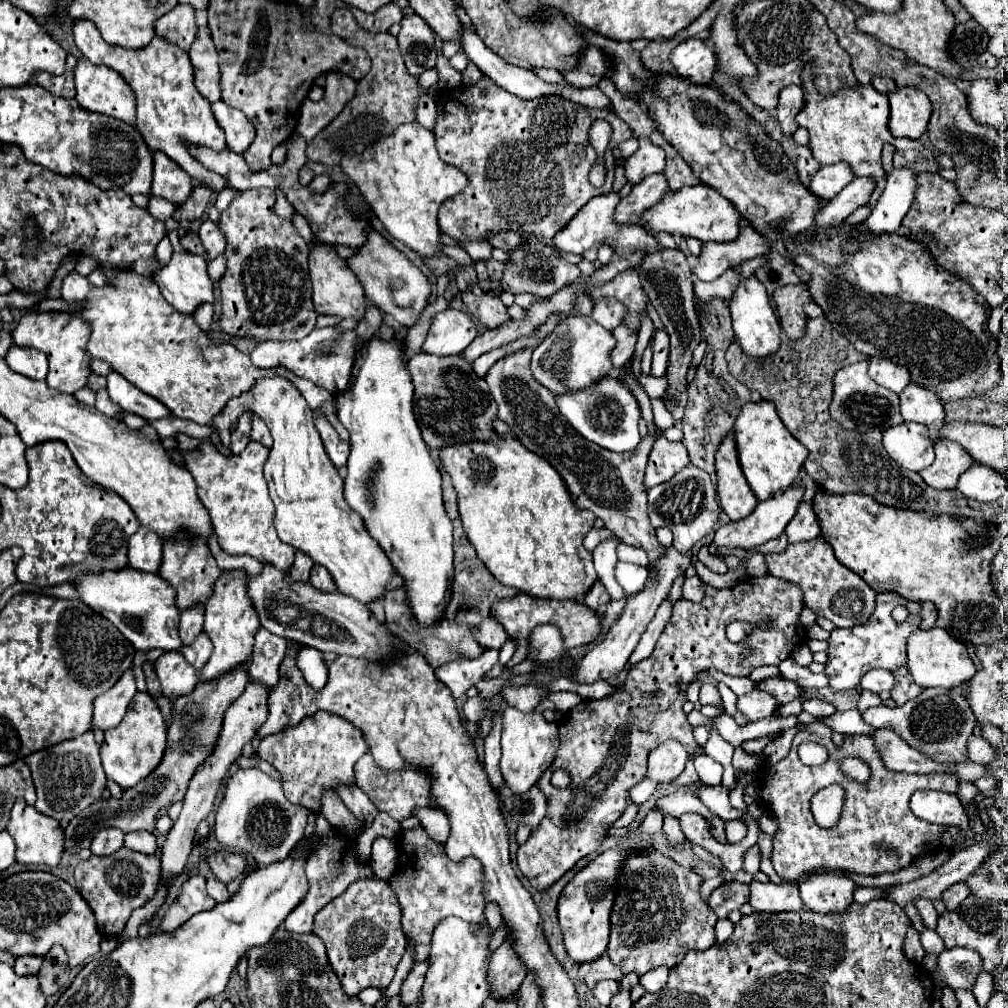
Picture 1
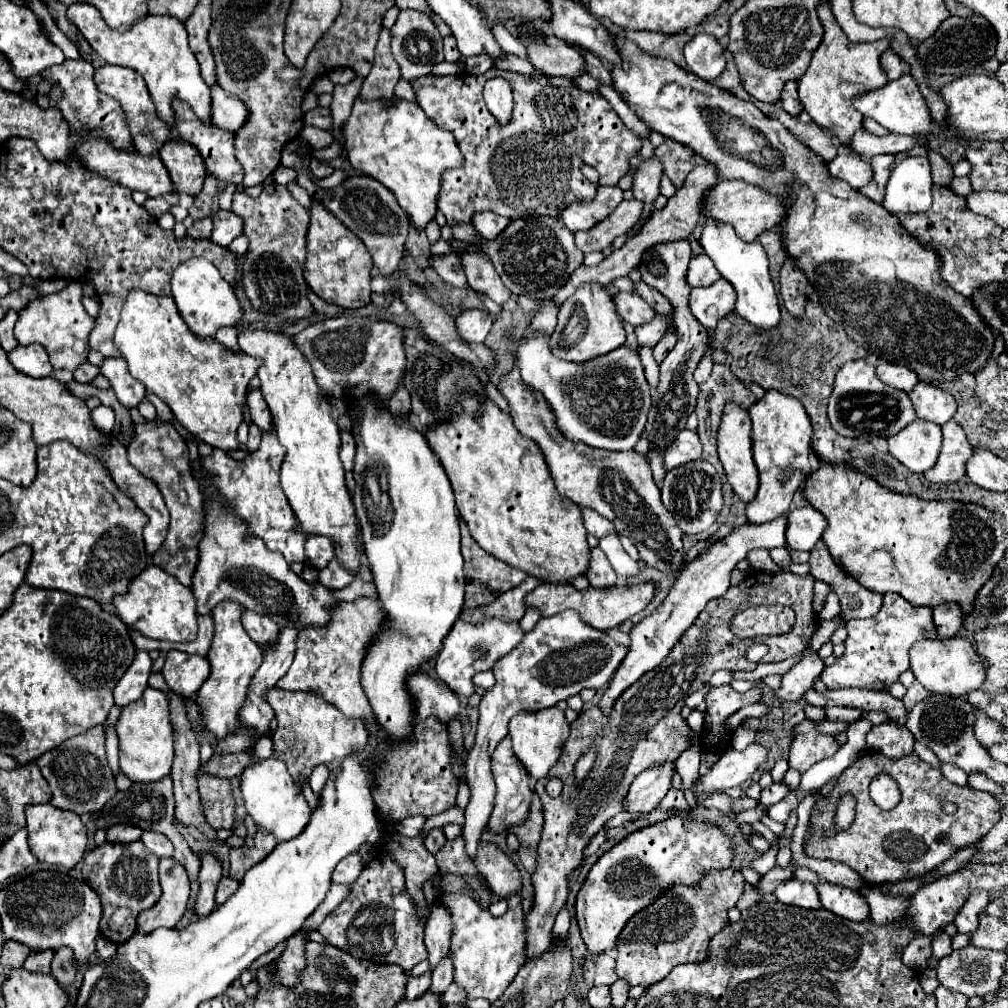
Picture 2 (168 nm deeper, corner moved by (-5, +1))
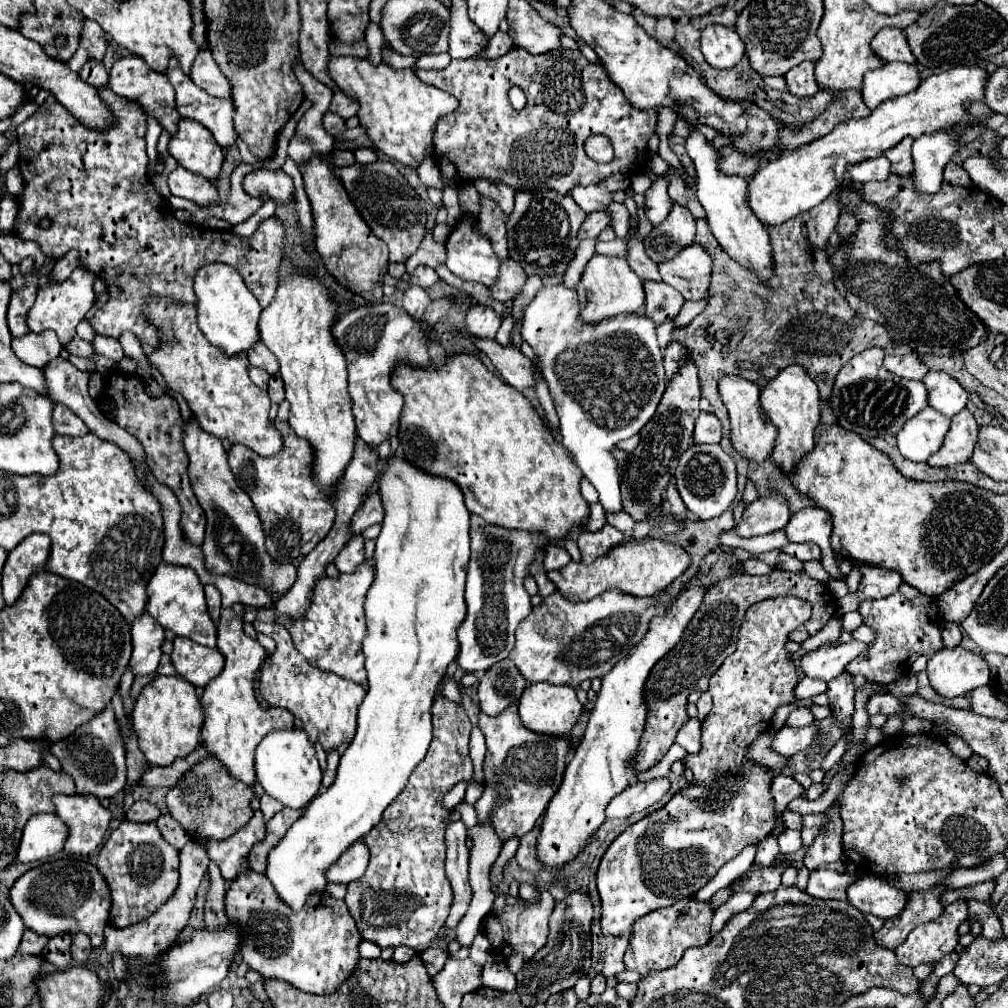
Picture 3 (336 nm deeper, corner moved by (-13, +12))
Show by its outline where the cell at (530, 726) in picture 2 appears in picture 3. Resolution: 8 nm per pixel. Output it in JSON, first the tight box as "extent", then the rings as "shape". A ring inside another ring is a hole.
{"extent":[517,683,583,735],"shape":[[[551,683],[527,685],[517,707],[519,707],[521,721],[527,723],[527,729],[547,733],[547,735],[569,735],[583,711],[583,705],[579,703],[575,689],[565,687],[565,685],[551,685]]]}

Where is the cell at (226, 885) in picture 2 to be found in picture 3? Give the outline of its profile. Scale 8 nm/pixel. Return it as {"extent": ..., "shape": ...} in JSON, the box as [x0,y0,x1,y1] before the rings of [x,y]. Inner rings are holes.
{"extent":[225,871,363,993],"shape":[[[247,871],[243,875],[239,875],[227,895],[225,895],[225,911],[229,921],[237,927],[239,931],[239,953],[243,957],[243,961],[261,973],[263,979],[281,979],[293,987],[297,987],[299,991],[305,993],[333,993],[337,991],[337,987],[347,981],[355,969],[359,967],[359,943],[363,941],[355,919],[351,917],[347,905],[343,899],[335,899],[329,893],[311,895],[307,899],[307,903],[303,905],[301,911],[293,911],[287,903],[283,903],[279,899],[279,895],[275,893],[271,881],[265,875],[259,875],[255,871]]]}

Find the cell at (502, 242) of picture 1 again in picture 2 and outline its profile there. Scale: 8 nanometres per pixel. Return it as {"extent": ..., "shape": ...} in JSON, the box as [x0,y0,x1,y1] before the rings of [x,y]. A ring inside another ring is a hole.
{"extent":[473,212,509,242],"shape":[[[487,212],[487,214],[475,214],[475,222],[473,222],[475,230],[477,230],[485,240],[489,240],[489,242],[495,240],[495,238],[507,228],[507,224],[509,224],[507,218],[497,216],[497,214],[491,214],[491,212]]]}

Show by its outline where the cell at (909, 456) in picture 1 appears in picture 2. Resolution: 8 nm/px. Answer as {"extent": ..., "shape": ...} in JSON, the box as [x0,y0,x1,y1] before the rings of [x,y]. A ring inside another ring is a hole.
{"extent":[889,418,941,472],"shape":[[[919,418],[889,438],[889,452],[911,472],[925,472],[935,466],[939,450],[941,428]]]}

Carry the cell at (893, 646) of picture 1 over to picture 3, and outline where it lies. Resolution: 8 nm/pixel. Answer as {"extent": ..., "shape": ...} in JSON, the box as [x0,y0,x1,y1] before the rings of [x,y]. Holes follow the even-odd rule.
{"extent":[845,583,943,685],"shape":[[[903,583],[899,591],[885,599],[865,601],[859,605],[859,613],[863,617],[863,623],[877,631],[877,639],[871,645],[871,651],[859,655],[859,659],[853,659],[845,669],[851,671],[851,675],[863,675],[867,681],[889,685],[895,679],[907,675],[911,669],[911,663],[919,655],[933,655],[935,651],[943,649],[941,641],[941,613],[935,597],[923,595],[915,587]]]}

